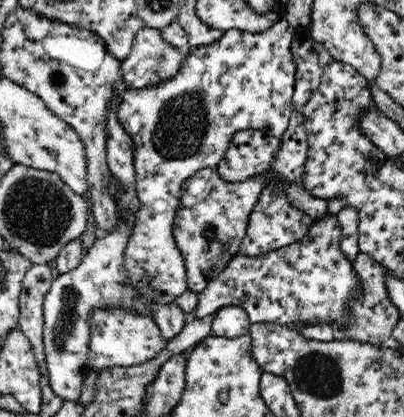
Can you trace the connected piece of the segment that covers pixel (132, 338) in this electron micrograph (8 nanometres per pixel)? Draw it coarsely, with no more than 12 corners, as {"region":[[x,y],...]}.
{"region":[[90,315],[89,367],[147,363],[166,340],[151,316]]}

